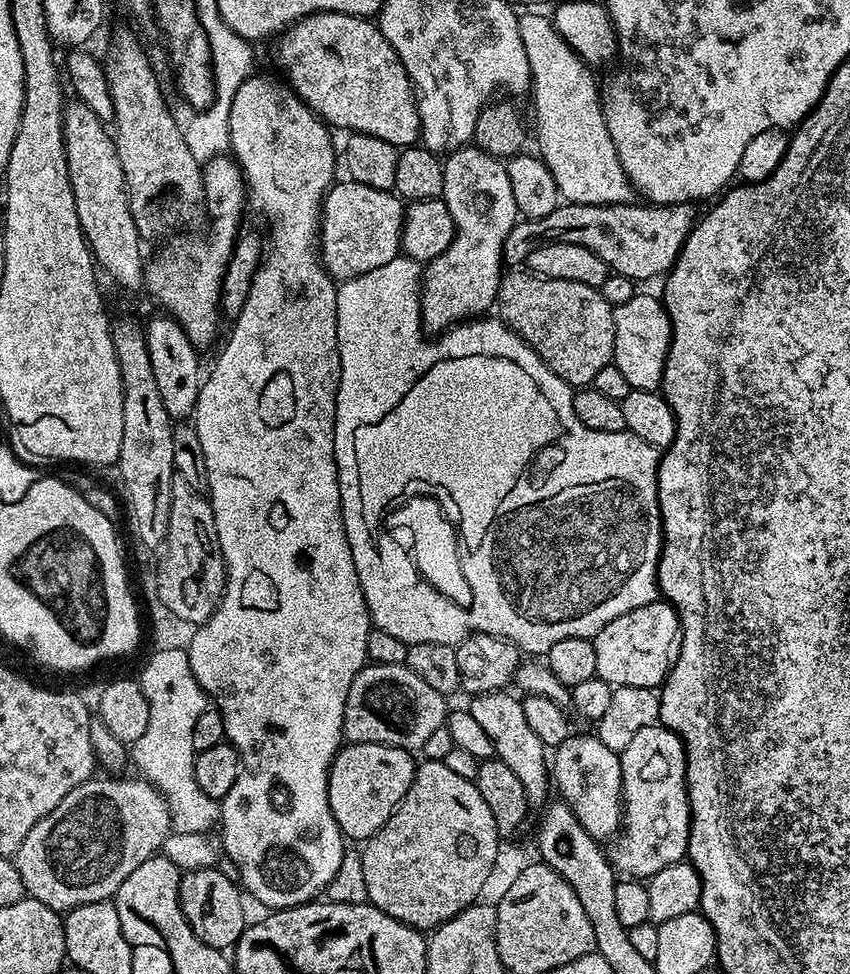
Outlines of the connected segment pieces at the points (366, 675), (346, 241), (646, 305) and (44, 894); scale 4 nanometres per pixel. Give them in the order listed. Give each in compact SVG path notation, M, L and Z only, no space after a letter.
M369 662L365 664L364 669L356 675L348 691L346 714L344 715L344 740L349 744L385 744L386 746L404 748L408 752L415 753L417 750L423 749L426 738L430 738L430 734L434 734L434 730L445 727L446 717L450 711L450 705L448 704L449 701L442 694L438 694L438 690L434 690L434 686L430 686L427 682L422 682L422 678L418 678L418 674L414 674L414 670L410 670L407 664L386 666L385 664Z
M351 178L342 180L333 183L328 190L328 195L322 201L318 233L320 259L328 275L337 282L358 278L366 274L366 270L378 270L378 266L386 266L386 262L401 255L400 239L406 207L405 201L401 200L395 191L374 190L374 186L362 186L362 182Z
M637 294L630 302L622 302L613 307L614 314L614 354L612 363L622 370L626 382L633 390L657 391L664 383L664 367L668 357L668 347L672 341L672 323L659 295Z
M93 778L78 785L46 818L42 818L26 834L22 846L14 854L14 863L18 874L22 876L24 891L29 897L42 906L50 906L58 913L66 914L72 908L77 908L90 902L98 902L115 897L118 886L138 870L142 862L159 853L164 846L164 840L172 831L172 815L164 795L143 778L136 780L118 780L122 778Z

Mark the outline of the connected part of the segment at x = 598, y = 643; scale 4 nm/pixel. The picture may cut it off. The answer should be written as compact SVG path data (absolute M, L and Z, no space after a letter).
M657 598L652 604L638 606L638 610L630 610L614 618L614 622L606 622L606 626L602 626L602 630L591 637L591 642L594 646L594 659L598 661L596 674L600 679L617 688L642 686L659 689L680 653L680 619L671 604Z

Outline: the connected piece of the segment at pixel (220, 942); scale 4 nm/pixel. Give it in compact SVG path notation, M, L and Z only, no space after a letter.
M214 867L184 872L180 878L180 909L190 930L194 930L194 934L198 934L198 938L206 942L206 946L228 950L236 945L246 927L245 897L237 881L233 877L232 881L226 873L220 871L219 867Z

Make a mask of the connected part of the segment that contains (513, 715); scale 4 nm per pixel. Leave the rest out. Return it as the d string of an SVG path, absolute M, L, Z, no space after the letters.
M504 690L475 696L469 703L471 704L468 705L468 711L490 737L495 759L506 762L506 766L510 766L510 770L514 770L518 782L522 782L522 788L526 790L529 805L543 805L550 796L548 795L550 756L543 742L538 738L538 734L534 734L534 730L530 730L523 703Z

